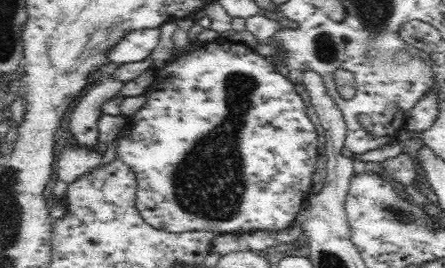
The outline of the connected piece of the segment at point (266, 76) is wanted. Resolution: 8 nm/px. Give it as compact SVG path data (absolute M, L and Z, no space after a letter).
M216 40L209 43L198 44L192 51L188 51L172 59L166 66L162 68L153 69L154 81L149 86L146 91L147 99L146 104L135 112L132 115L130 121L129 133L119 139L118 145L115 148L118 151L118 154L121 156L121 159L132 167L132 170L135 172L137 180L137 188L135 192L135 205L138 209L138 212L144 217L144 220L148 224L152 224L154 228L164 228L166 230L171 230L172 232L180 232L180 230L194 230L194 228L202 229L208 228L213 230L215 233L226 233L226 232L248 232L248 230L280 230L284 226L292 223L292 218L294 218L294 212L298 210L298 204L300 200L308 194L311 190L311 173L313 172L313 167L315 166L316 159L316 128L314 127L314 120L308 111L308 106L305 102L304 94L300 93L296 86L292 85L290 81L284 78L282 71L279 71L278 62L273 58L264 58L261 57L257 52L252 50L250 47L246 46L244 43L235 43L229 40Z

